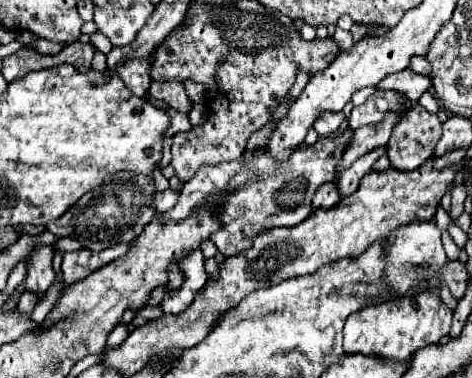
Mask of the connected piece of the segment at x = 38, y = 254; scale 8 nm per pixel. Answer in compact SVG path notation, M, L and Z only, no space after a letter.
M50 245L46 247L36 247L34 253L30 255L30 265L28 265L28 275L24 279L26 291L34 293L38 301L46 297L46 291L54 283L54 271L52 271L52 257L54 249Z

